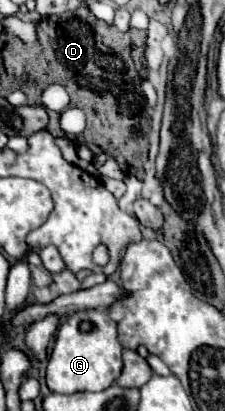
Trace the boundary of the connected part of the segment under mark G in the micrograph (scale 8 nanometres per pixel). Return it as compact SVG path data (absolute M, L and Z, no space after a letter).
M85 310L69 314L57 330L55 348L47 364L47 386L53 392L99 392L109 388L121 374L123 360L121 360L123 346L117 338L117 322L103 310Z

